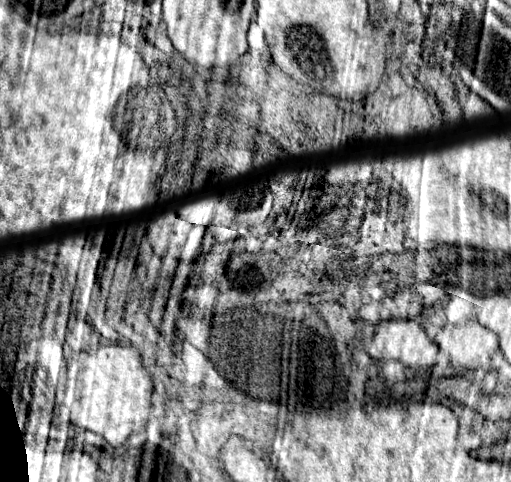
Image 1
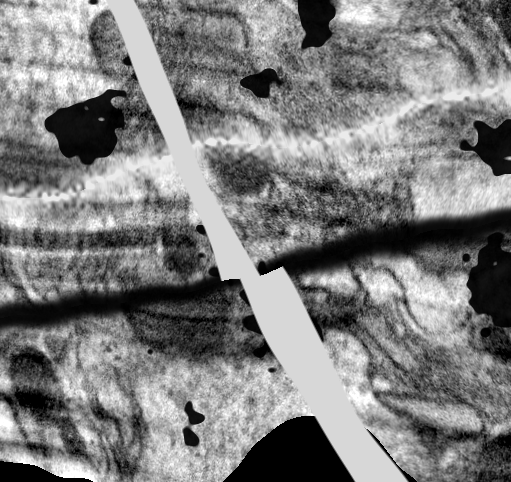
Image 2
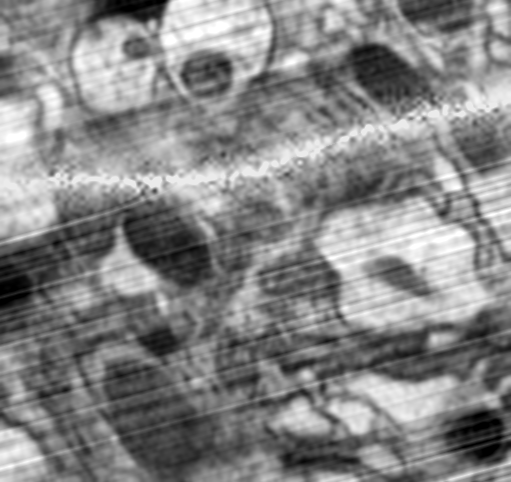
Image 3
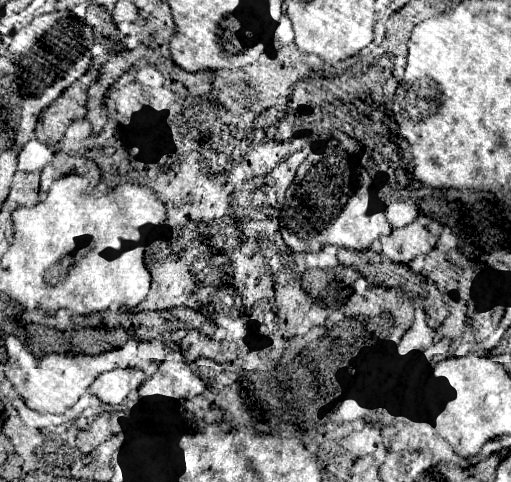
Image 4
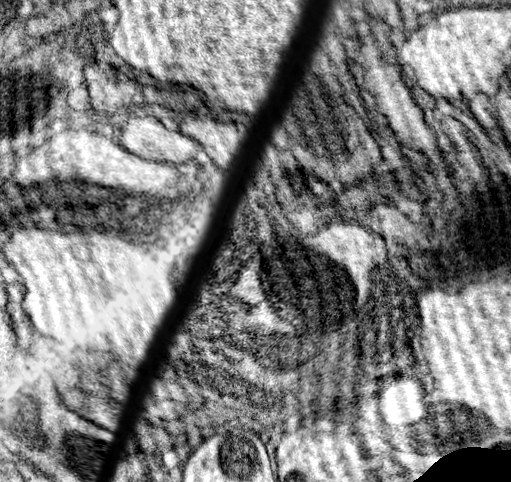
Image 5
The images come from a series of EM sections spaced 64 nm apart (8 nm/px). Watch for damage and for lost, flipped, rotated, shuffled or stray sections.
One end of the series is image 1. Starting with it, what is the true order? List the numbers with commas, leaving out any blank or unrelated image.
1, 2, 4, 3, 5

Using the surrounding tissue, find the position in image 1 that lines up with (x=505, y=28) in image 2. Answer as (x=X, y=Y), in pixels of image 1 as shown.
(x=458, y=53)

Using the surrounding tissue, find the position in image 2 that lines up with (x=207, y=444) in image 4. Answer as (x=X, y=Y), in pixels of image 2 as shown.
(x=241, y=364)

